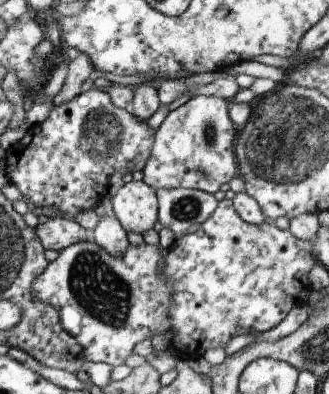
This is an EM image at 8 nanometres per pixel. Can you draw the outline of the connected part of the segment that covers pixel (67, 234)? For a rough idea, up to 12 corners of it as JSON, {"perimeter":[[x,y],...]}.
{"perimeter":[[50,218],[35,228],[44,250],[91,240],[74,219]]}

